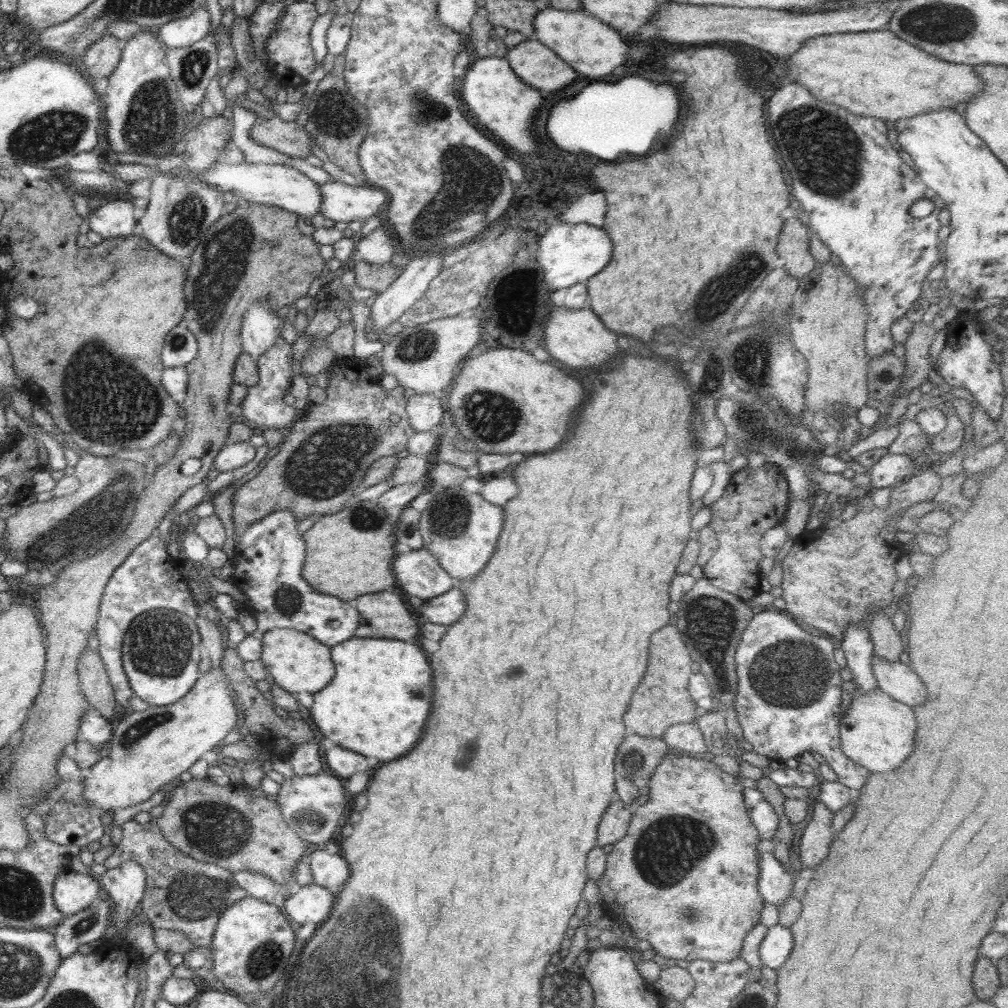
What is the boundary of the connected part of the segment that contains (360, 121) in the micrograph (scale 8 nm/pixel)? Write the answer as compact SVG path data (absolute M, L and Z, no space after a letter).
M344 54L335 57L332 72L326 74L314 93L309 96L308 120L304 129L315 146L322 148L328 155L330 162L352 176L361 176L363 170L359 163L358 149L366 138L368 109L349 93L343 77L344 65Z

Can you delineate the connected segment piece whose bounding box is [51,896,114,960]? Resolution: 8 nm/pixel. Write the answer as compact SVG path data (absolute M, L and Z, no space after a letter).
M98 897L88 908L66 916L59 925L51 929L60 957L64 960L74 955L87 942L104 940L112 926L113 910L110 900Z

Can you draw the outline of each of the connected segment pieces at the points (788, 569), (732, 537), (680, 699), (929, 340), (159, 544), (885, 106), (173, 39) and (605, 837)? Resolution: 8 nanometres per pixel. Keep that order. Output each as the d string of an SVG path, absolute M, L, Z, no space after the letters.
M931 467L929 468L919 468L917 472L908 478L906 481L898 483L896 485L892 485L890 487L890 499L889 505L886 510L881 510L878 507L875 507L872 504L871 497L863 497L856 501L857 505L857 513L855 517L851 518L849 521L843 521L841 525L838 525L834 528L826 528L820 526L812 526L808 530L804 530L802 534L798 535L794 538L793 546L789 554L781 560L782 568L783 568L783 583L781 584L782 588L782 598L784 598L786 602L786 610L787 615L794 618L801 619L803 622L810 624L810 626L814 626L816 628L816 633L826 632L832 636L835 636L837 639L842 640L843 632L847 629L848 625L860 625L860 622L870 614L870 608L884 608L884 606L888 606L890 602L892 602L892 590L894 590L894 584L896 584L896 574L894 574L894 564L896 564L896 560L898 560L905 553L902 551L901 542L896 539L896 533L898 532L896 528L896 523L900 520L905 510L912 506L912 504L916 504L919 502L931 502L933 498L938 494L938 491L941 487L941 478L937 474L936 470L933 470Z
M765 464L758 469L746 467L731 476L731 481L725 488L723 497L713 502L709 508L711 522L708 524L715 532L716 541L720 542L717 552L703 565L703 574L716 588L738 595L748 604L758 594L762 593L760 579L763 574L758 567L760 560L764 558L759 548L759 541L763 532L769 528L780 525L787 513L789 505L789 488L784 472L780 472L775 465Z
M664 626L656 630L650 638L648 650L648 668L642 682L636 686L628 712L624 714L624 724L643 737L660 737L672 725L692 723L696 719L696 703L690 696L688 685L690 675L695 671L695 664L680 638L676 626Z
M921 320L913 324L912 333L905 341L905 380L902 382L902 386L904 388L920 388L922 383L928 381L928 374L932 370L930 361L930 347L934 342L935 335L936 329L930 323Z
M157 533L143 540L124 559L112 573L106 583L106 590L99 606L96 624L96 638L99 640L98 651L103 660L110 684L114 691L117 704L128 707L134 691L122 664L122 647L124 634L128 631L132 619L139 614L154 609L170 609L182 612L193 619L198 615L199 605L196 604L190 590L187 578L177 570L180 564L174 565L175 560L166 551L167 545Z
M887 29L811 38L804 41L786 63L789 68L788 74L796 74L795 82L808 88L812 96L822 98L828 104L846 108L852 114L876 116L880 120L900 120L940 109L953 109L960 102L967 103L984 88L983 80L975 73L972 65L940 60L912 43L898 38Z
M206 2L202 4L190 16L178 18L154 30L162 45L182 48L209 37L210 30L212 30L210 13L205 5Z
M621 799L612 801L600 820L597 830L597 846L616 844L628 831L633 808L624 804Z

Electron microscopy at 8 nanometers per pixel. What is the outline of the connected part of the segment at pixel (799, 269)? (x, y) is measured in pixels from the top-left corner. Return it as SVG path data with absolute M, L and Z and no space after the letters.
M796 216L783 222L776 252L785 260L785 269L790 276L801 278L817 265L809 251L810 228Z

